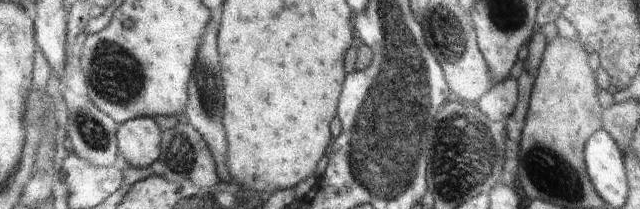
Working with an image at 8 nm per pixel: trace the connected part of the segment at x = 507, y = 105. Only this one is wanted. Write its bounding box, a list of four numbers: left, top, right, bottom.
[476,77,517,122]

